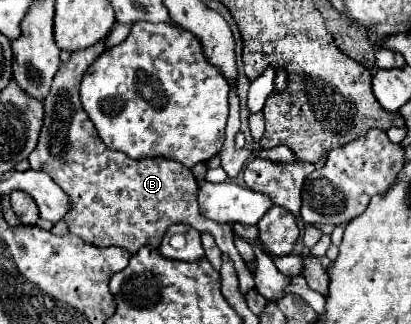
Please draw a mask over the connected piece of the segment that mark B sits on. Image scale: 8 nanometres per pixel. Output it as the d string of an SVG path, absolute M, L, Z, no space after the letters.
M100 39L96 47L76 51L60 65L44 99L44 127L36 149L28 157L30 167L48 173L70 197L70 209L62 221L68 225L70 233L82 237L86 243L96 247L124 247L130 253L136 253L144 245L158 249L172 223L188 223L198 231L208 231L216 239L218 249L230 255L238 271L240 291L246 295L254 289L254 279L232 243L230 225L208 221L200 215L196 203L198 181L192 171L182 163L164 157L130 159L120 151L104 147L104 141L96 135L96 127L78 99L78 87L84 71L104 51L106 39Z

